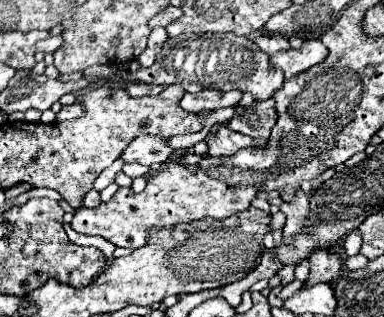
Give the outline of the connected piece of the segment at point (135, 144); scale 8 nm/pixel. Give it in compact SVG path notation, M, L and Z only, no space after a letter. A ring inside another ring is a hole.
M138 136L134 138L128 148L122 152L122 160L126 164L132 164L132 162L138 162L138 164L144 164L144 166L152 166L152 164L162 164L168 160L172 148L166 146L166 140L164 138L158 138L158 136Z

